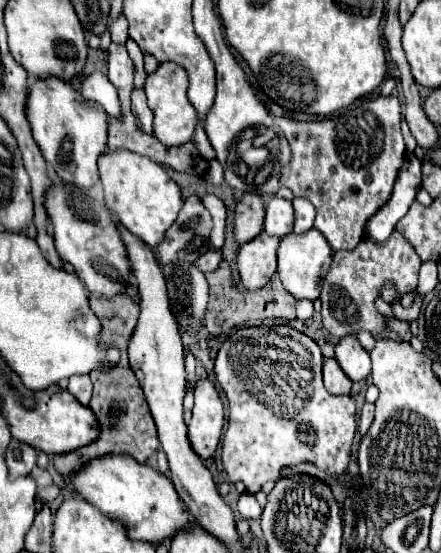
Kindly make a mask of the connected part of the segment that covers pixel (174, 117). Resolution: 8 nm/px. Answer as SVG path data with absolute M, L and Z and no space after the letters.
M176 62L160 64L158 70L148 76L144 90L148 96L148 106L154 112L154 136L166 146L182 146L190 142L198 124L198 116L188 100L188 76L184 68L180 68Z

